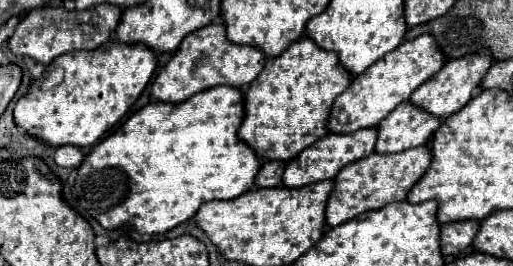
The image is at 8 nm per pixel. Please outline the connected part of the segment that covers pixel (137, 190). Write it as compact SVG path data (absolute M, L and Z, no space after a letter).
M217 86L217 88L211 88L207 92L199 92L199 94L191 96L189 100L185 100L181 104L163 104L163 102L151 102L151 104L147 104L145 108L137 110L135 114L131 114L115 132L111 132L109 136L105 136L103 142L99 142L87 154L85 160L91 166L91 170L85 170L85 160L77 168L75 198L77 198L77 204L79 204L79 212L83 216L95 218L105 230L117 230L117 228L123 228L123 226L131 226L133 230L137 230L141 234L153 236L153 234L169 232L177 224L193 218L195 212L199 210L199 206L205 204L205 202L211 202L211 200L233 200L235 196L241 196L243 192L251 190L253 180L255 180L255 172L259 172L259 166L261 166L259 158L255 158L255 152L247 144L243 144L243 140L237 138L237 130L239 130L241 120L243 120L243 94L241 94L241 90L235 90L231 86Z

